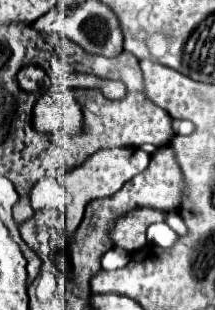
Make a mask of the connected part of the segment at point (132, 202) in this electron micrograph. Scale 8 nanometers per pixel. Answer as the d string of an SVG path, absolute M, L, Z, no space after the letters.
M159 147L151 155L149 169L131 179L129 183L123 185L121 191L117 191L111 197L105 199L95 199L87 205L85 217L73 235L73 253L71 253L71 263L73 263L73 273L71 273L71 283L79 285L85 293L89 293L89 277L95 275L99 267L99 259L105 251L113 247L113 241L109 237L111 227L115 221L137 207L153 207L161 211L177 211L179 209L179 197L181 197L181 187L183 187L183 175L179 173L179 165L175 165L175 155L171 153L171 147Z

